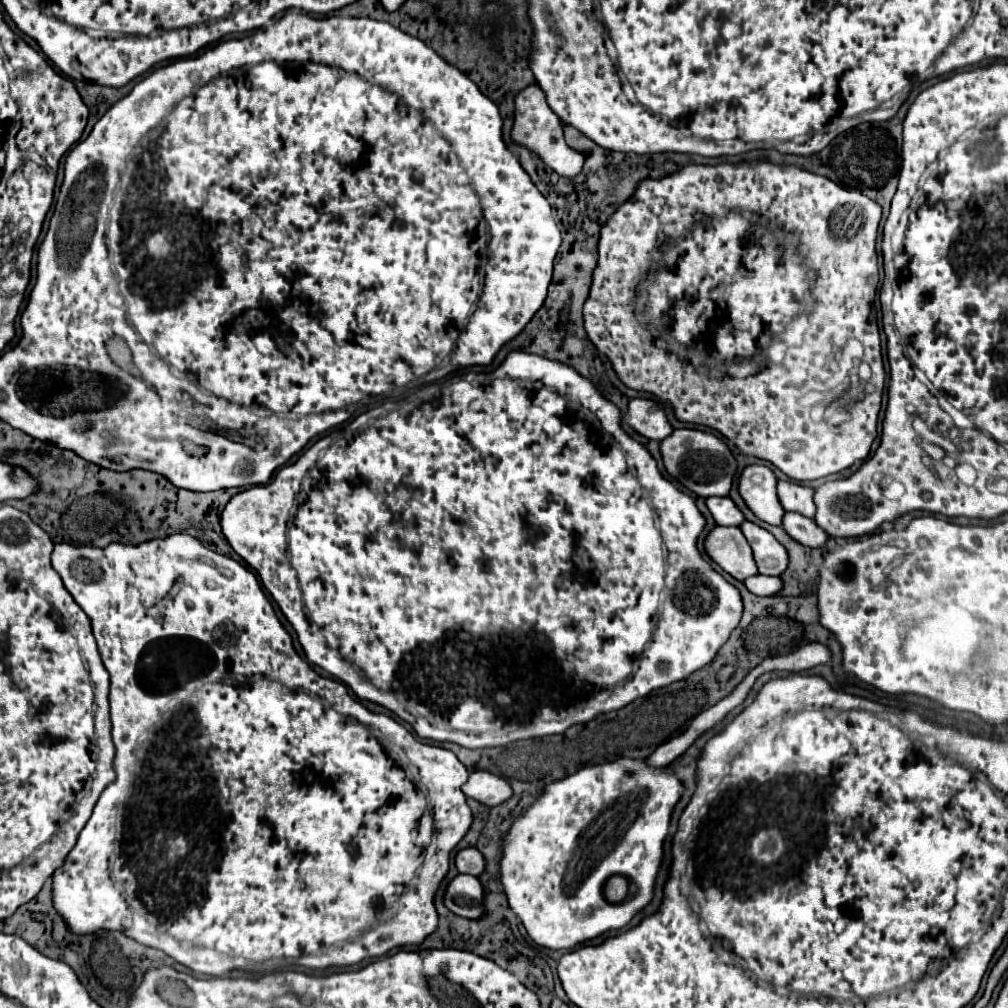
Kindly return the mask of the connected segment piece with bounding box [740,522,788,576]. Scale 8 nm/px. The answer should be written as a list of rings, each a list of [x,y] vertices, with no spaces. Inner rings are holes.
[[[742,522],[740,530],[752,548],[752,554],[754,554],[754,560],[758,566],[758,574],[780,576],[788,566],[786,548],[782,548],[780,542],[768,530],[764,530],[752,522]]]

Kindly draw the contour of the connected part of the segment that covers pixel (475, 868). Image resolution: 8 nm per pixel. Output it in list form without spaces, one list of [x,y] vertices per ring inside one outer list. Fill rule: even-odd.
[[[464,848],[454,856],[454,864],[460,874],[480,876],[484,870],[484,858],[476,848]]]

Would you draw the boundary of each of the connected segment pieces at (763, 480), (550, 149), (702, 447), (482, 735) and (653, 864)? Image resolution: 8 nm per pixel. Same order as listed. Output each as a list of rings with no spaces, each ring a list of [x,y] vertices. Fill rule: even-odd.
[[[746,466],[738,480],[738,492],[756,518],[774,526],[782,524],[784,510],[776,496],[776,476],[768,466]]]
[[[534,84],[524,88],[518,96],[516,96],[516,116],[514,116],[514,126],[512,126],[512,140],[516,144],[526,146],[528,150],[532,150],[534,154],[538,154],[545,164],[554,172],[558,172],[560,176],[572,178],[582,170],[584,158],[580,152],[572,150],[562,136],[562,122],[560,118],[550,110],[546,96],[542,94],[542,90]]]
[[[690,428],[674,430],[668,438],[660,442],[660,454],[666,472],[696,496],[702,498],[728,496],[736,472],[736,460],[728,450],[728,446],[714,434],[702,430],[690,430]]]
[[[512,352],[500,370],[492,374],[480,372],[472,376],[472,372],[468,372],[450,376],[442,382],[424,386],[418,394],[424,396],[402,402],[396,410],[384,412],[384,408],[388,408],[384,404],[364,412],[342,430],[320,438],[296,464],[280,468],[270,484],[236,494],[220,516],[224,538],[232,550],[258,572],[264,588],[268,588],[282,614],[296,630],[298,642],[310,664],[344,682],[360,700],[374,702],[408,722],[420,738],[454,742],[464,748],[487,748],[492,762],[492,758],[496,760],[508,746],[516,748],[516,744],[524,742],[532,746],[532,740],[559,736],[566,728],[586,722],[586,718],[592,720],[598,714],[620,710],[636,698],[644,698],[656,688],[678,682],[712,662],[718,648],[740,622],[740,592],[698,552],[696,540],[706,520],[698,512],[694,500],[674,488],[674,484],[660,474],[650,452],[620,428],[620,410],[608,402],[588,378],[582,378],[566,364],[536,354]],[[640,656],[642,666],[632,672]],[[602,690],[610,690],[608,698],[600,704],[594,702],[594,706],[586,706],[590,700],[596,700]]]
[[[620,758],[614,762],[604,762],[604,764],[594,764],[594,766],[586,766],[580,768],[574,774],[568,774],[562,780],[554,780],[550,784],[544,786],[542,794],[536,798],[534,804],[530,804],[528,810],[524,810],[520,816],[514,818],[512,828],[508,830],[508,834],[502,840],[502,858],[498,862],[500,866],[500,882],[504,886],[504,894],[508,900],[508,908],[520,918],[520,922],[524,924],[528,936],[532,938],[534,944],[550,948],[550,950],[570,950],[578,944],[584,944],[588,940],[594,940],[610,930],[620,930],[624,926],[628,926],[628,922],[640,912],[644,910],[652,898],[654,898],[654,884],[656,884],[656,876],[658,870],[662,866],[662,856],[664,856],[664,840],[668,836],[668,828],[670,828],[670,818],[672,818],[672,810],[678,804],[678,800],[684,794],[684,784],[682,780],[670,770],[670,768],[654,768],[648,764],[646,758]],[[614,874],[622,874],[626,876],[630,882],[634,882],[638,886],[638,892],[630,898],[624,900],[620,904],[602,904],[602,888],[604,882],[614,876]]]

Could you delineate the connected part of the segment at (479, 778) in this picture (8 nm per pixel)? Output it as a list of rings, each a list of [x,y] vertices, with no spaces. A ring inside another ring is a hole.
[[[486,770],[472,772],[468,782],[462,786],[462,790],[468,798],[486,806],[498,806],[504,800],[508,800],[512,794],[510,784],[502,776]]]

